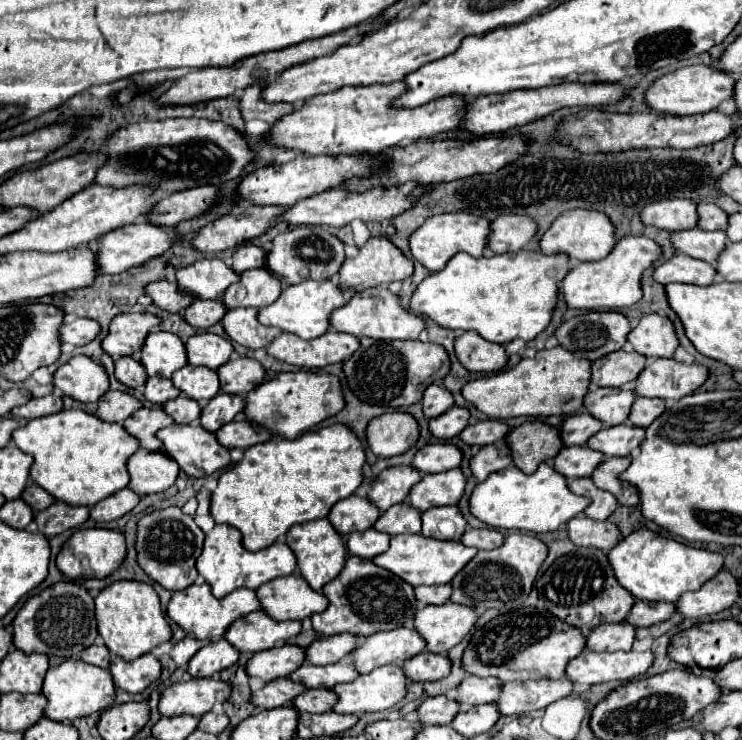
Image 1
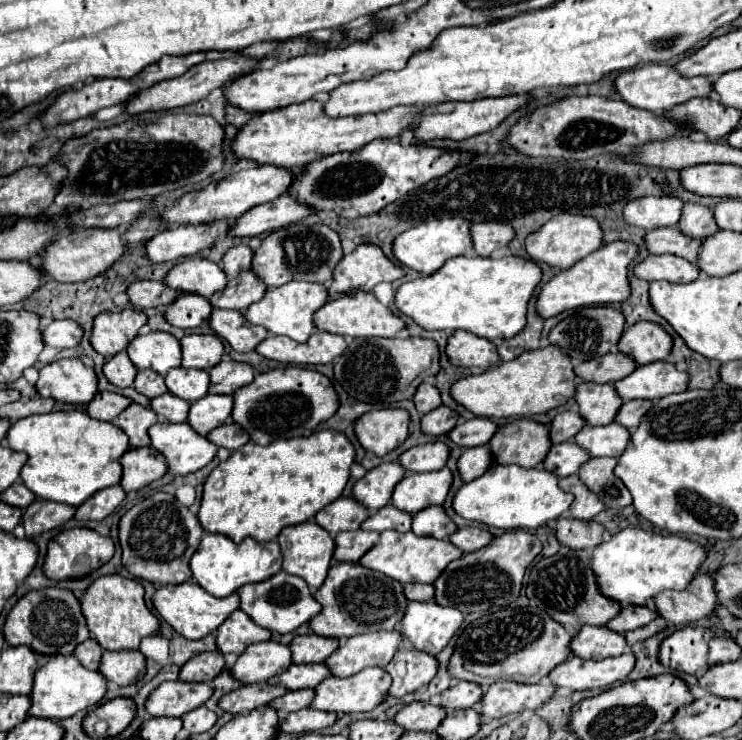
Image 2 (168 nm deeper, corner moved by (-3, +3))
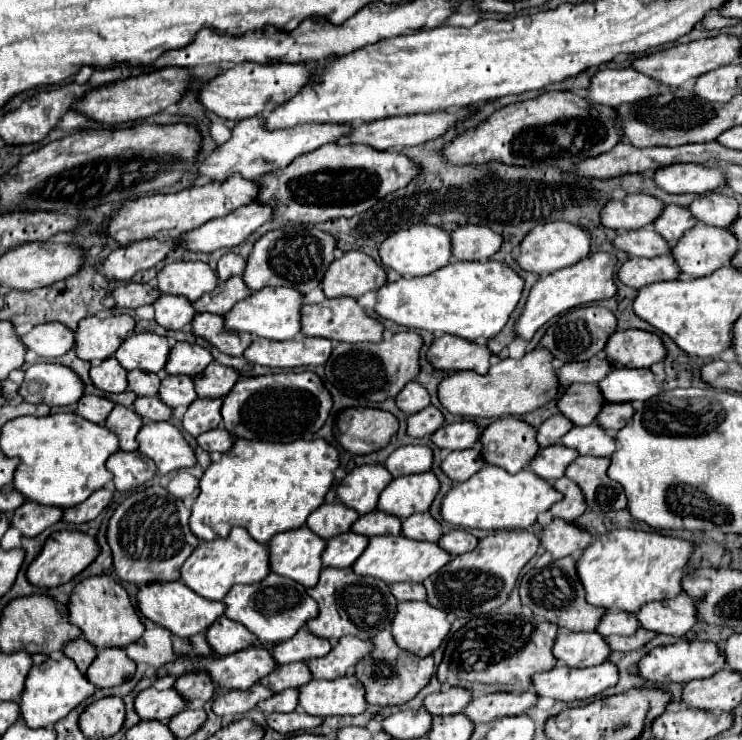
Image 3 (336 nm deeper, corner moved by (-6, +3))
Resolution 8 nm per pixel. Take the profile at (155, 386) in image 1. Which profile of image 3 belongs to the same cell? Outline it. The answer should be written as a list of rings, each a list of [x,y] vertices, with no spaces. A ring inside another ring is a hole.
[[[134,369],[128,373],[128,387],[138,397],[142,397],[142,395],[154,397],[154,395],[158,395],[158,389],[160,389],[160,377],[156,373],[146,373],[146,371]]]

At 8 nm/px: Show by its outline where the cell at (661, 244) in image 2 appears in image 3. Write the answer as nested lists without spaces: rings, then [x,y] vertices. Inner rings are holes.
[[[642,227],[636,231],[618,233],[614,245],[634,257],[658,257],[672,253],[672,247],[662,235],[654,231],[654,227]]]

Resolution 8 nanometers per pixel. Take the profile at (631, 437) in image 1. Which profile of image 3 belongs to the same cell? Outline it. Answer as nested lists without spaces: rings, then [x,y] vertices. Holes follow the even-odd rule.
[[[594,425],[586,427],[574,427],[568,431],[566,437],[562,437],[562,443],[566,447],[576,449],[580,455],[596,455],[596,457],[610,457],[616,451],[616,439],[606,429]]]

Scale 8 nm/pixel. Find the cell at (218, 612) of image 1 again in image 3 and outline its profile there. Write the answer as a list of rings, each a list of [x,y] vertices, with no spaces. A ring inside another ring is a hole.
[[[180,581],[142,585],[138,595],[136,595],[136,601],[138,601],[140,613],[144,617],[148,617],[150,621],[166,627],[168,631],[172,631],[178,637],[192,637],[192,635],[204,633],[226,611],[224,603],[204,599],[198,593],[194,593],[190,587],[180,583]]]

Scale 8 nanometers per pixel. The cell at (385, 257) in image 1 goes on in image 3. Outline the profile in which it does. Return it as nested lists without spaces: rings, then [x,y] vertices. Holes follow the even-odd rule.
[[[348,251],[328,267],[322,289],[326,297],[362,297],[386,285],[386,271],[362,251]]]

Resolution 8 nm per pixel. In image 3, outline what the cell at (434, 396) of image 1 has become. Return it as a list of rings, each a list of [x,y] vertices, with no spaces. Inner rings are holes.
[[[414,381],[414,383],[408,383],[408,385],[398,393],[396,405],[398,405],[404,413],[412,415],[412,413],[418,413],[418,411],[422,411],[424,407],[430,405],[430,395],[428,395],[428,391],[426,391],[418,381]]]

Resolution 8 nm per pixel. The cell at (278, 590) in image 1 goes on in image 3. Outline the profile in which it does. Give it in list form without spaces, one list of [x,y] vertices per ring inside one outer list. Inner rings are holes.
[[[270,573],[266,579],[254,585],[234,585],[226,599],[226,615],[242,625],[246,625],[260,641],[280,643],[290,639],[300,627],[318,615],[316,601],[306,593],[306,589],[278,573]]]

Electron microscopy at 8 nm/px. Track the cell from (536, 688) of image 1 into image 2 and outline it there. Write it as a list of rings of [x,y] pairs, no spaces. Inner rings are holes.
[[[497,681],[481,697],[479,713],[483,719],[495,719],[511,713],[521,713],[525,709],[539,709],[551,695],[555,687],[551,685],[523,685],[515,681]]]

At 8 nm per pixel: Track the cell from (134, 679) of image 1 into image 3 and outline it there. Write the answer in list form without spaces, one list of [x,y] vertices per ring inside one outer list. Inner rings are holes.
[[[102,649],[88,667],[86,677],[96,687],[118,687],[136,673],[136,663],[124,649]]]

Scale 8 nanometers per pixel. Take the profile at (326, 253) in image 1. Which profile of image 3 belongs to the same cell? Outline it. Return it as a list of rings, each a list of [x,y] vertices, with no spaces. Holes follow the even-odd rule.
[[[286,225],[276,231],[268,231],[260,237],[248,257],[248,265],[244,271],[244,281],[252,291],[258,291],[268,285],[284,285],[302,291],[304,295],[318,287],[324,279],[326,269],[334,261],[336,239],[334,235],[318,229],[316,225]]]

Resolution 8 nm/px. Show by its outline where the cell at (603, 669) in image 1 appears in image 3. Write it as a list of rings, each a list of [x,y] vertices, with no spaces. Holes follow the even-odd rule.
[[[558,661],[552,671],[534,675],[532,685],[540,697],[554,697],[568,703],[600,695],[604,689],[614,687],[618,677],[618,667],[612,661],[594,667],[568,667]]]

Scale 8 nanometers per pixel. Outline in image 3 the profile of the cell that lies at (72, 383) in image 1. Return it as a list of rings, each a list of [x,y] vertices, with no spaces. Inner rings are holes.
[[[38,363],[26,369],[20,395],[28,403],[46,403],[48,407],[64,407],[78,403],[84,395],[84,381],[76,371],[58,363]]]

